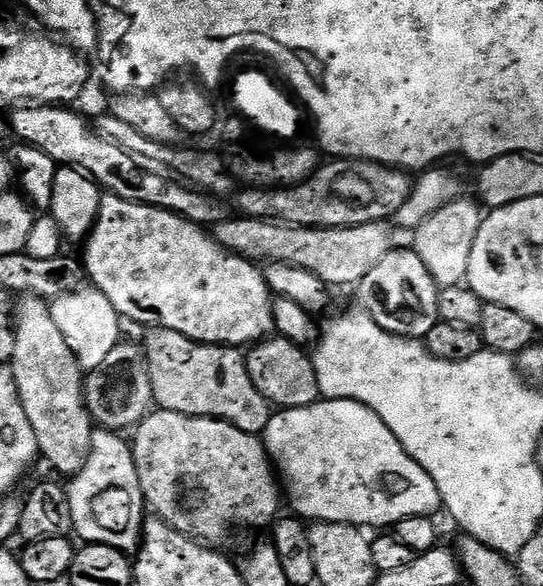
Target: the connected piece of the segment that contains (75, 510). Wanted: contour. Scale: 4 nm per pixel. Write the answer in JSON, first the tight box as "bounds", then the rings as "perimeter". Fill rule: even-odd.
{"bounds":[65,429,147,555],"perimeter":[[[94,429],[79,469],[68,479],[65,496],[71,508],[72,533],[78,534],[82,543],[103,544],[132,555],[140,547],[147,526],[147,507],[132,445],[121,438],[116,430]]]}

